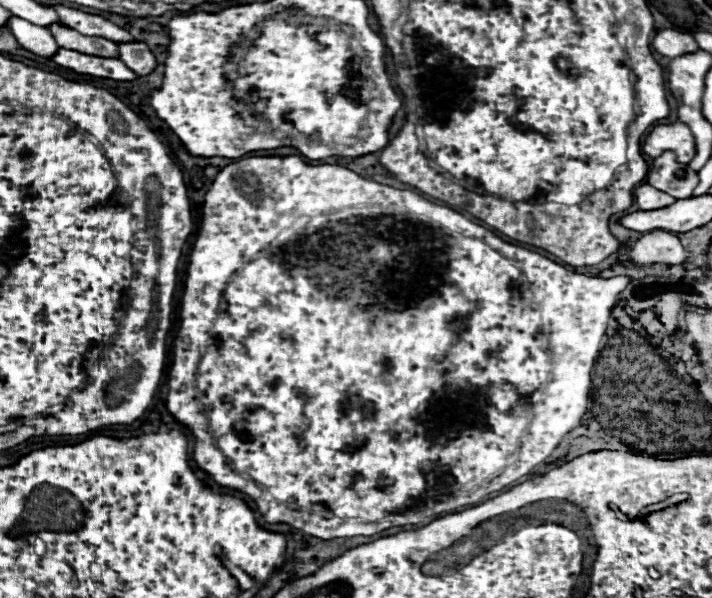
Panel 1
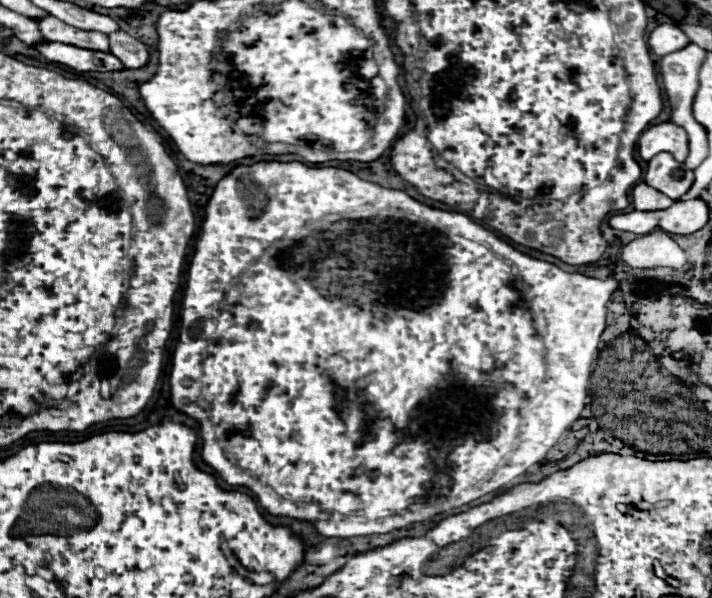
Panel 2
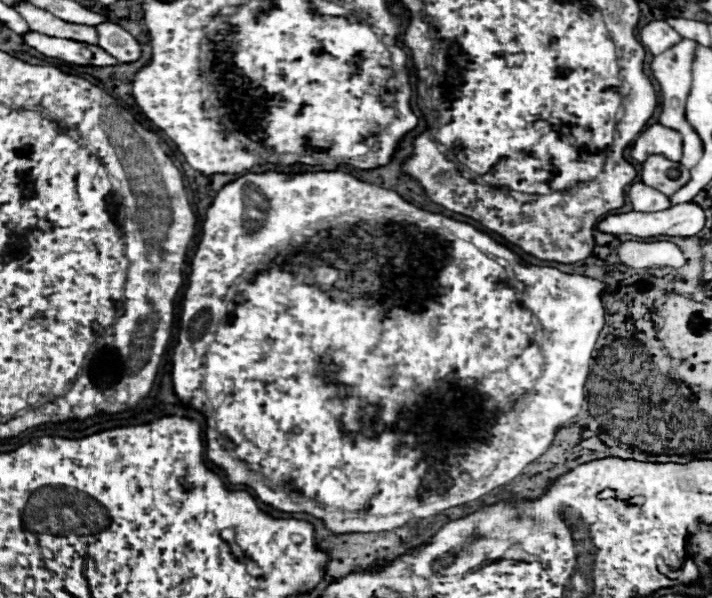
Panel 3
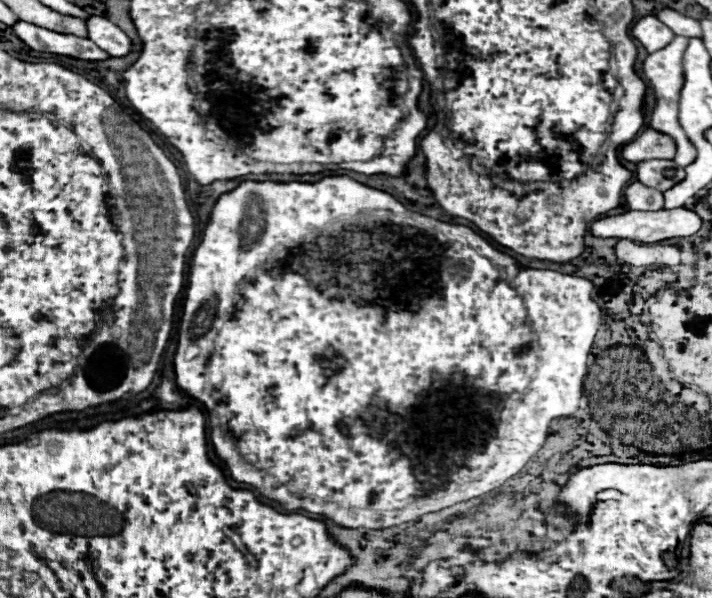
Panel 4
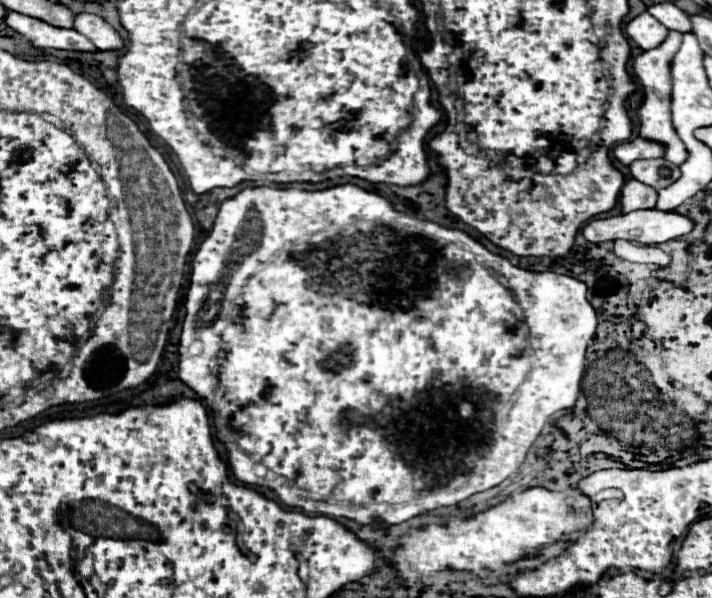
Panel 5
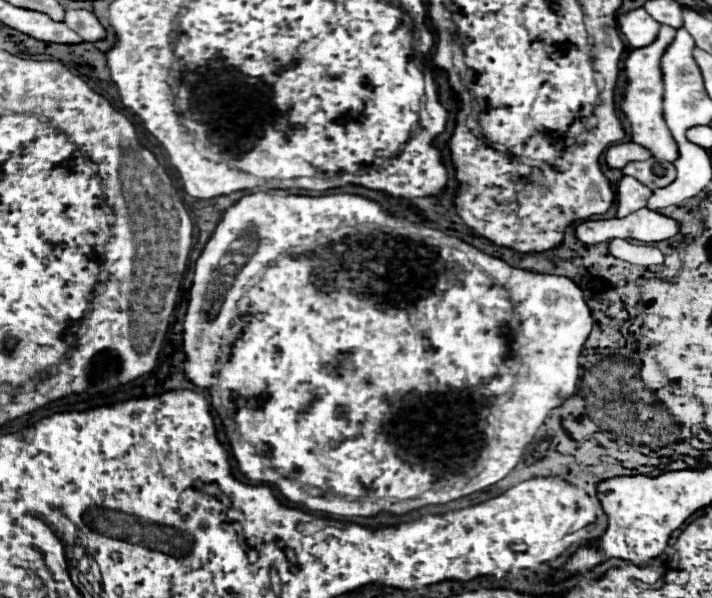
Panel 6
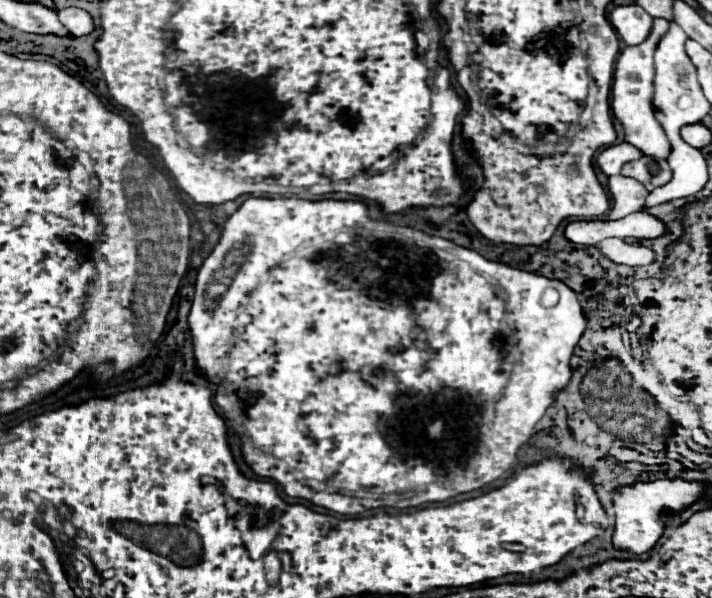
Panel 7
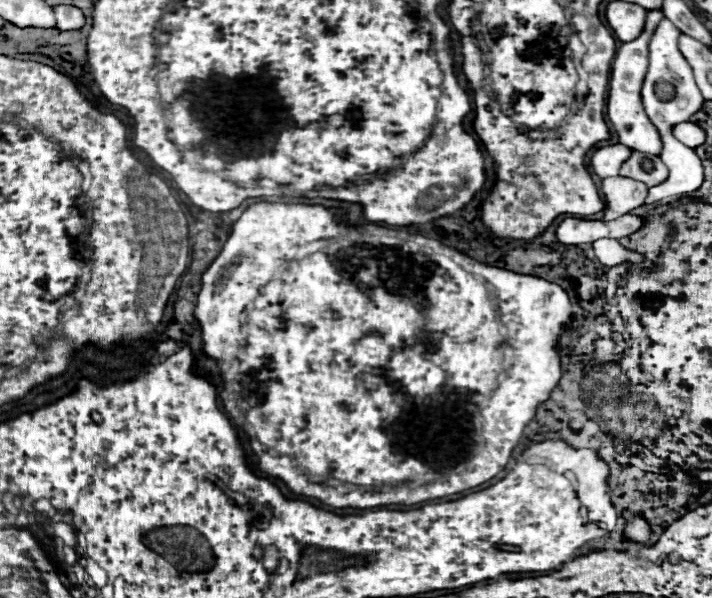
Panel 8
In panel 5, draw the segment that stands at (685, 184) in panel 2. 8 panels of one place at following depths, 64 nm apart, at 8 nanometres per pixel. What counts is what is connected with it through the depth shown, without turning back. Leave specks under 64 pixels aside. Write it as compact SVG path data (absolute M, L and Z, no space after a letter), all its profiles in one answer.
M660 158L660 160L636 160L636 164L630 164L630 174L638 182L652 186L654 190L668 188L680 178L680 166Z

